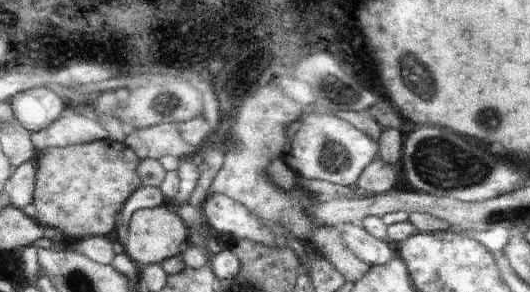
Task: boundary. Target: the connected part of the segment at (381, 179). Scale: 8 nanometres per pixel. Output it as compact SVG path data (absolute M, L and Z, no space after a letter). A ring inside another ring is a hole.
M377 157L361 172L357 184L351 187L359 187L369 194L384 194L395 187L399 169L400 166L387 165Z

